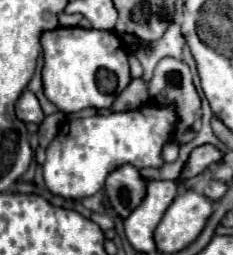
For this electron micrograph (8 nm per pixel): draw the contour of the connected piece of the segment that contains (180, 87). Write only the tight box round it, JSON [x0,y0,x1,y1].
[148,57,200,135]

